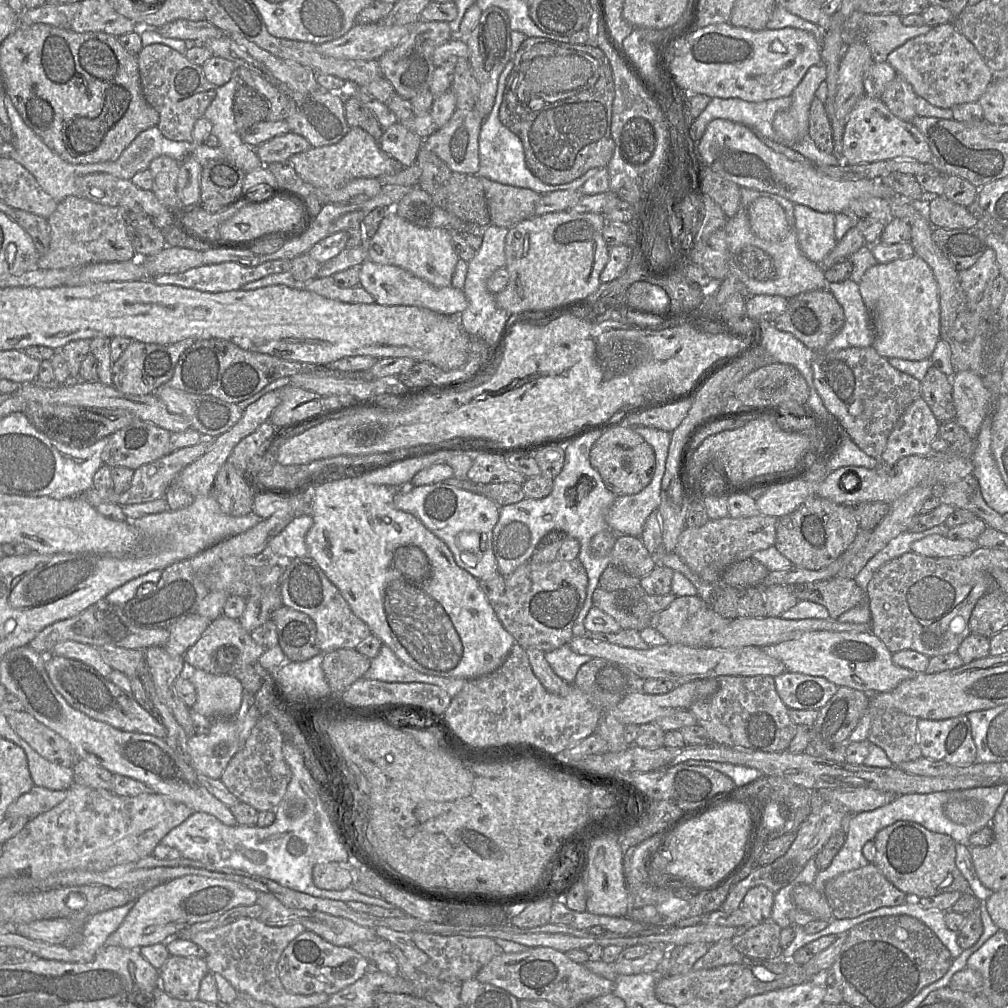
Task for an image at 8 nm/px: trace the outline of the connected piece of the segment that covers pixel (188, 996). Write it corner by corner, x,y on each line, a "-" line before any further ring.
170,955
159,972
160,985
167,994
191,1001
198,998
201,981
210,971
205,959

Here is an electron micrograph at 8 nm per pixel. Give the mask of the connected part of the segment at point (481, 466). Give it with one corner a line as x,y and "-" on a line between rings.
479,454
472,462
467,479
474,483
514,482
523,484
526,476
507,463
507,457

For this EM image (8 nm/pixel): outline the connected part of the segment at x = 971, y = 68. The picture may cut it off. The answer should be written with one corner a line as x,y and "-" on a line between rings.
953,22
932,27
925,35
907,41
888,55
887,62
911,84
917,96
939,108
978,102
993,81
991,69

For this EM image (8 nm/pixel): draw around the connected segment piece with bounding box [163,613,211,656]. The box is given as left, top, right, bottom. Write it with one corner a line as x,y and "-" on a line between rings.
197,613
176,622
169,627
169,639
163,646
171,656
184,656
186,651
193,646
211,621

